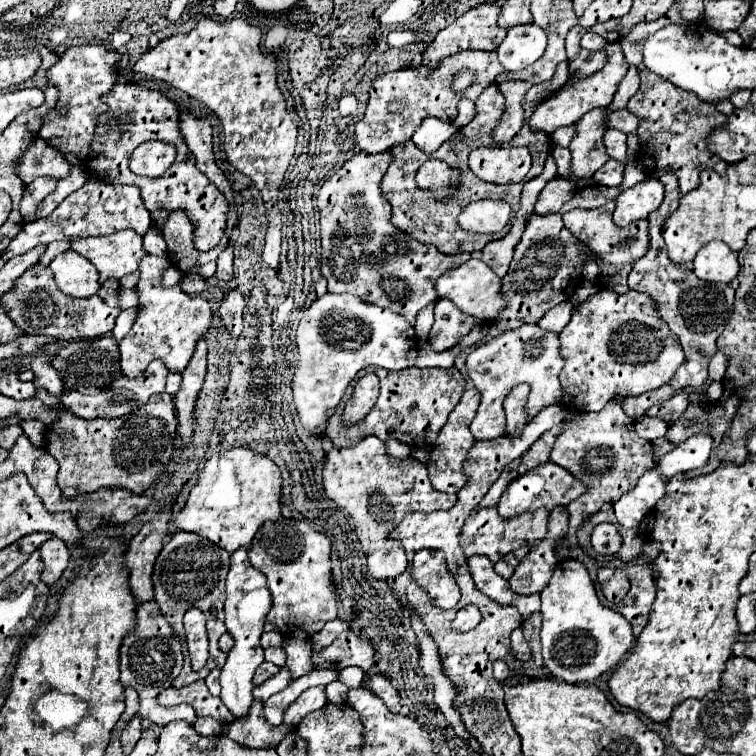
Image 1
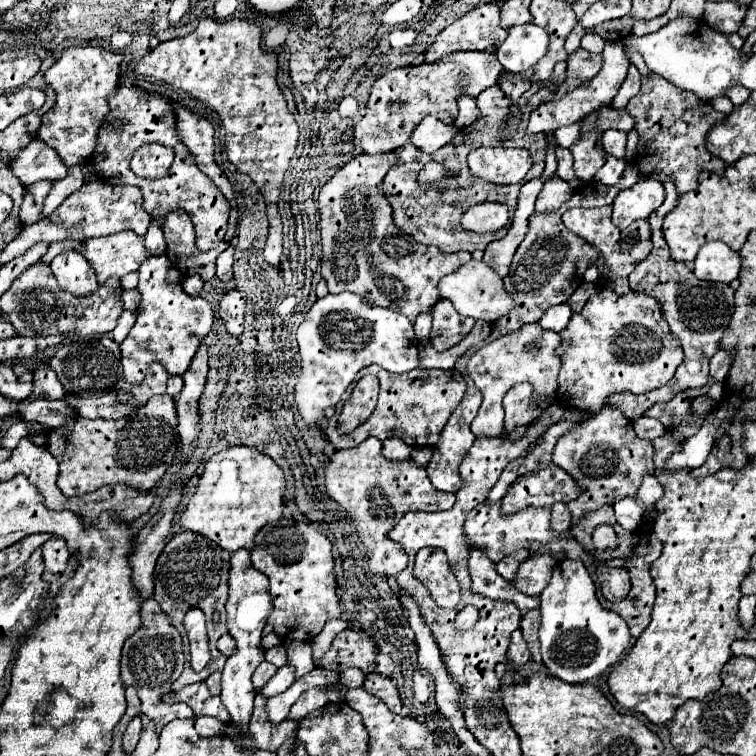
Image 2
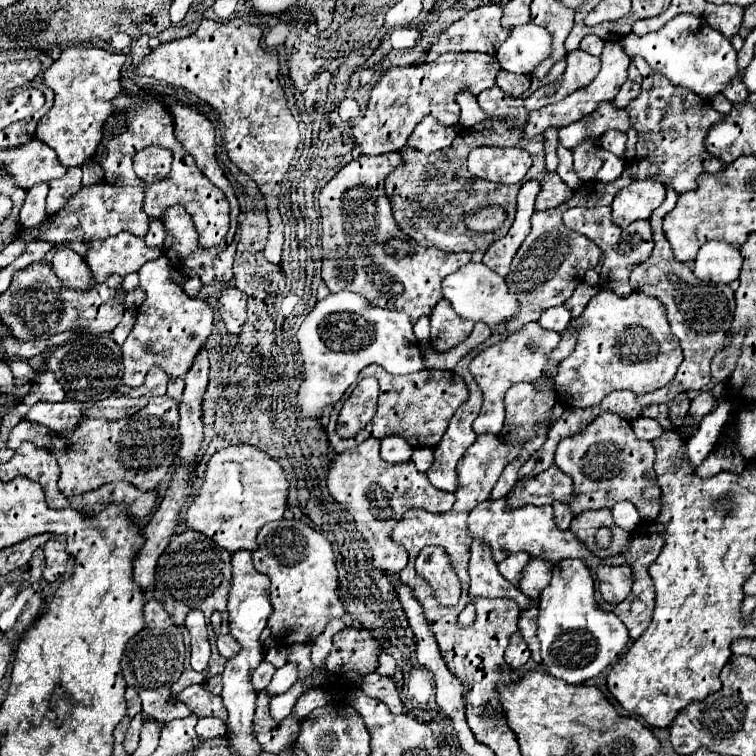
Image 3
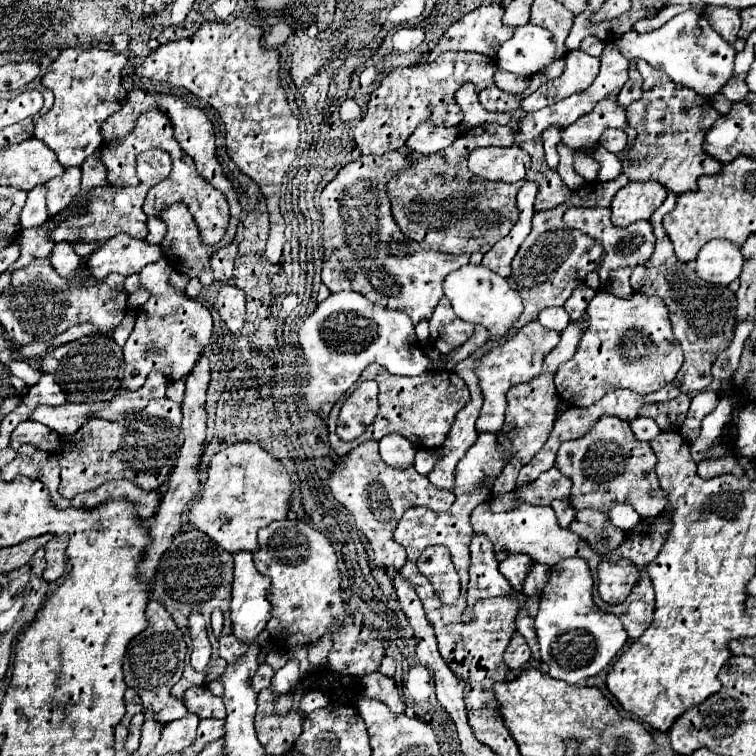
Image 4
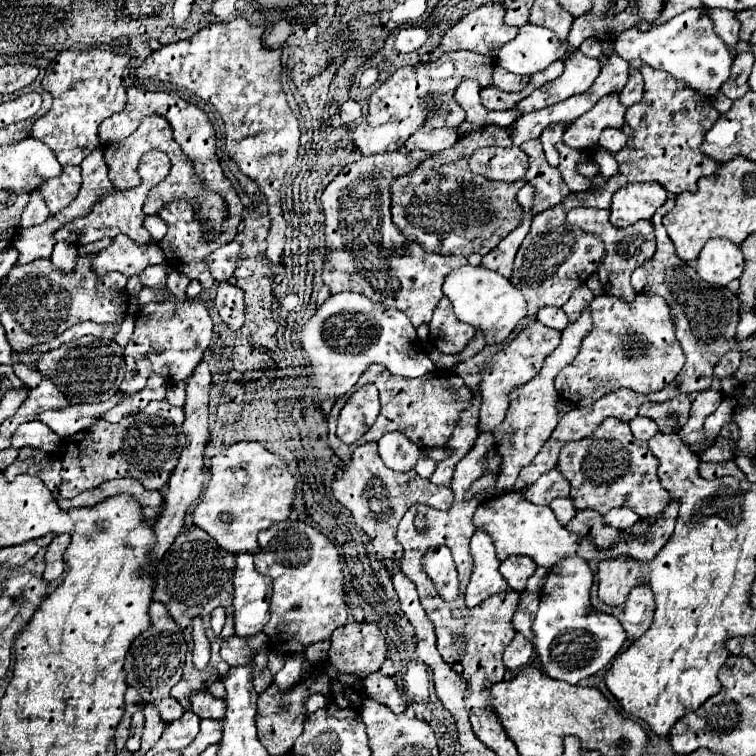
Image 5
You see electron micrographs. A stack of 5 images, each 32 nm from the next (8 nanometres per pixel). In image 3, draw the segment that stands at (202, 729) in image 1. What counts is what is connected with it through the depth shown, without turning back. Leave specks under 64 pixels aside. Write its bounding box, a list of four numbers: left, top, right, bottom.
[196,718,226,740]

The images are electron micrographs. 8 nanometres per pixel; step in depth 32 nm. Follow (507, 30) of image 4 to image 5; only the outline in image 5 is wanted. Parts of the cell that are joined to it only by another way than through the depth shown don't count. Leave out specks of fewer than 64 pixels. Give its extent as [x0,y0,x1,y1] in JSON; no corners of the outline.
[430,4,518,62]

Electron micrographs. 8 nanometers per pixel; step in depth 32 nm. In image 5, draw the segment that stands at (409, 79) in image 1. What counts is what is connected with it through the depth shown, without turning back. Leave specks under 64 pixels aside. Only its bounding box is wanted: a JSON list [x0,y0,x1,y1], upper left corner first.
[354,50,494,154]

